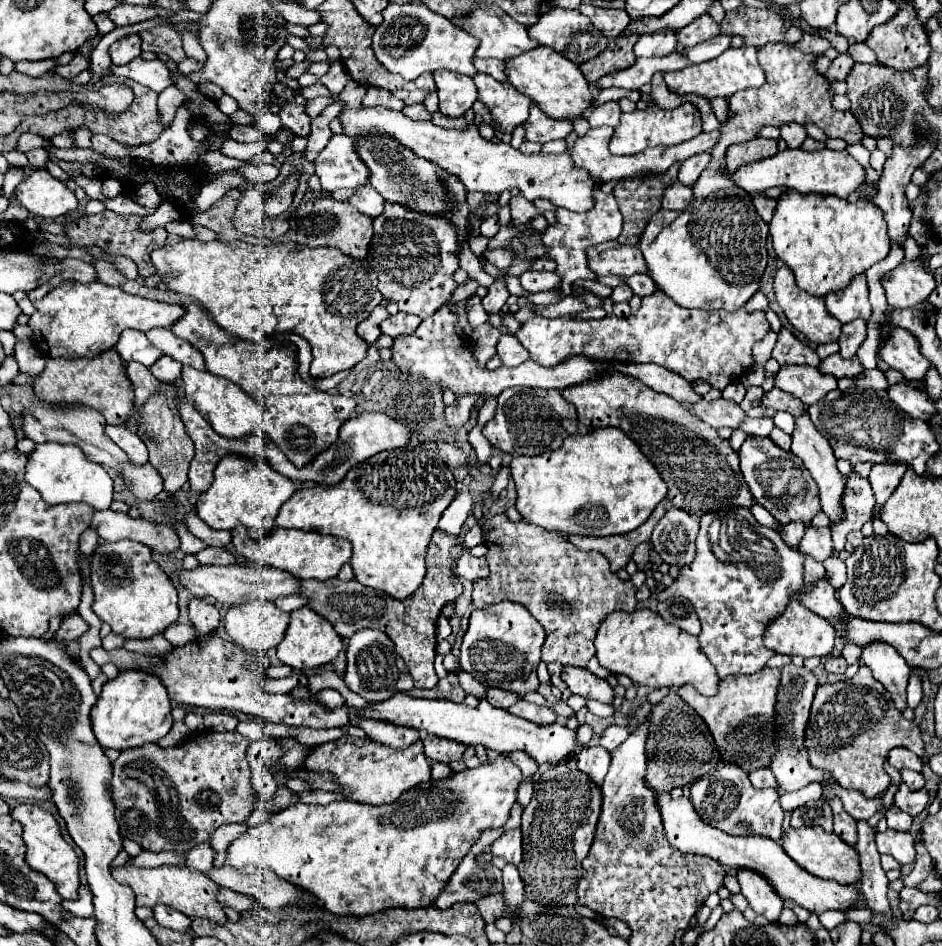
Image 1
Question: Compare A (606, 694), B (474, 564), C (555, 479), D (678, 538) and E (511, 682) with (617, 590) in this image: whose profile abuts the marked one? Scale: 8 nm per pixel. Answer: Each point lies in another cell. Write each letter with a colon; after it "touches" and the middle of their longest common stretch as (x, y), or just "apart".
A: touches (575, 665)
B: touches (488, 570)
C: touches (543, 527)
D: apart
E: touches (529, 613)

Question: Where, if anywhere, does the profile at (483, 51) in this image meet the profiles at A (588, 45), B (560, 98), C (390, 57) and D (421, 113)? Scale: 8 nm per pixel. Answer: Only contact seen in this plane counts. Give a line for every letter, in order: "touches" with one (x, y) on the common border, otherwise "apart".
A: touches (531, 36)
B: touches (521, 52)
C: touches (468, 32)
D: apart

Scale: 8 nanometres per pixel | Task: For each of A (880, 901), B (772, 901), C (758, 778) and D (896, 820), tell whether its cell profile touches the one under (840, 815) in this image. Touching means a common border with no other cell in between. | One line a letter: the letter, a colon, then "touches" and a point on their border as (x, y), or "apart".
A: touches (856, 833)
B: apart
C: apart
D: apart

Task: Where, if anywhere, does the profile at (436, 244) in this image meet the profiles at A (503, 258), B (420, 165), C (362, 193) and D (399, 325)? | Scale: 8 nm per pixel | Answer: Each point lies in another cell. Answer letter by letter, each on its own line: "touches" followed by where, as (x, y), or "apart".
A: apart
B: touches (414, 209)
C: touches (381, 212)
D: touches (411, 313)

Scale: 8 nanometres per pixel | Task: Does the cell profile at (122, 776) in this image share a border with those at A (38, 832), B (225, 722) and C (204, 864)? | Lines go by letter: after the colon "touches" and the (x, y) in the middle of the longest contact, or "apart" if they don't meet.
A: apart
B: touches (219, 731)
C: touches (195, 846)

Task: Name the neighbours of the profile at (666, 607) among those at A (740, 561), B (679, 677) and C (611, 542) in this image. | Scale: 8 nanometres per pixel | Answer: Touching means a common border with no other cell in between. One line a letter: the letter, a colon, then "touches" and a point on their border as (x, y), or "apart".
A: touches (696, 614)
B: touches (675, 625)
C: apart

